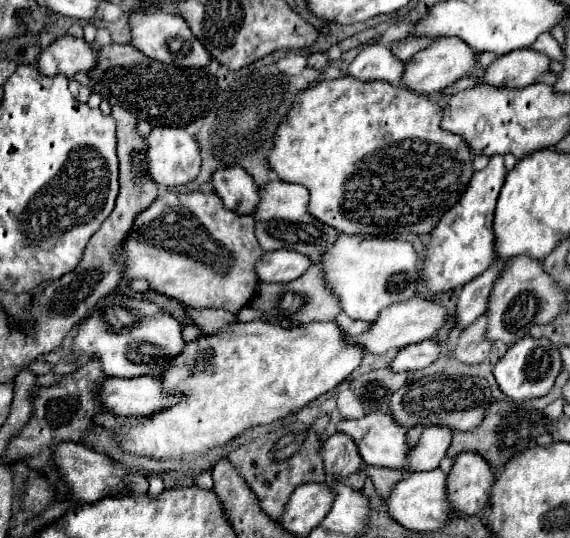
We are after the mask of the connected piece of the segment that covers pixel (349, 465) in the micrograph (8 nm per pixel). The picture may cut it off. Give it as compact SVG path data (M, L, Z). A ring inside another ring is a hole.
M342 432L332 434L320 448L320 456L324 460L324 470L330 476L342 476L356 472L362 464L358 448L354 440Z

